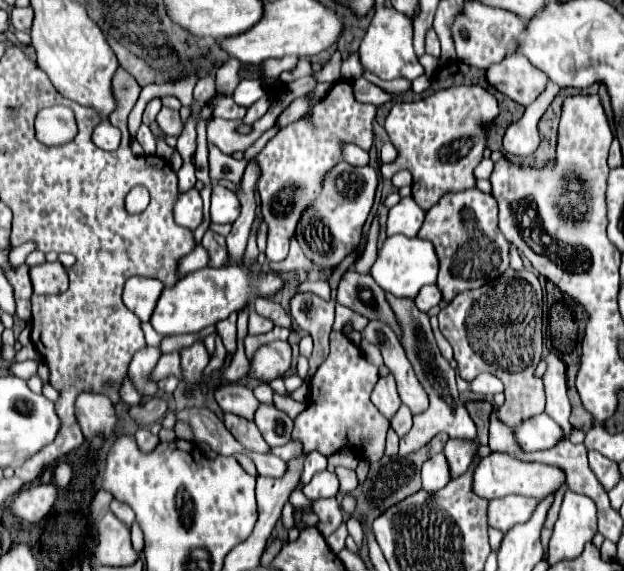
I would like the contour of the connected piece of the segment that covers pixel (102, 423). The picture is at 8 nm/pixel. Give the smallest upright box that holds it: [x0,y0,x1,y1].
[76,393,116,439]

